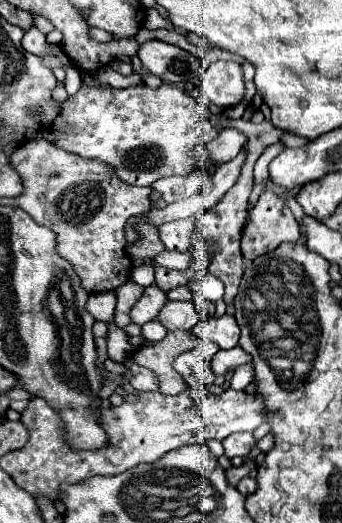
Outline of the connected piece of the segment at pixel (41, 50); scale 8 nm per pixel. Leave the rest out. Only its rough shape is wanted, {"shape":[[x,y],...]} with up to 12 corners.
{"shape":[[36,27],[24,33],[22,47],[54,59],[50,43]]}

